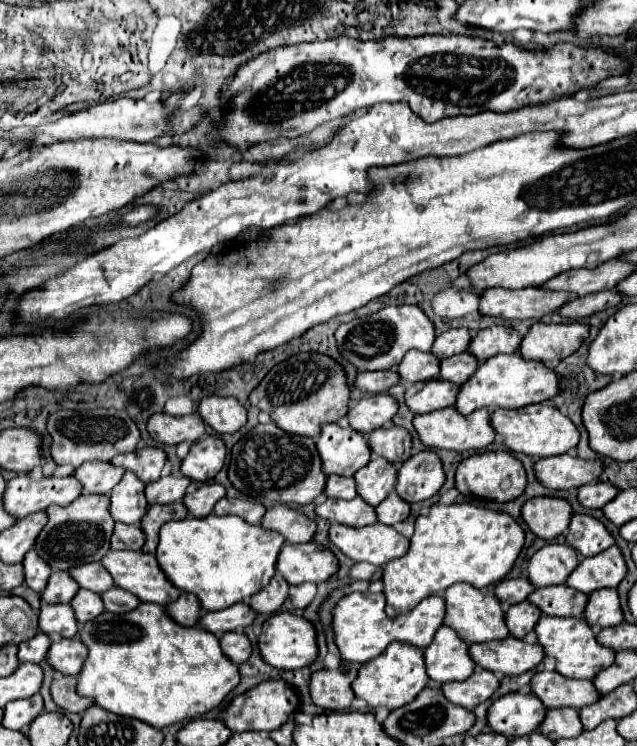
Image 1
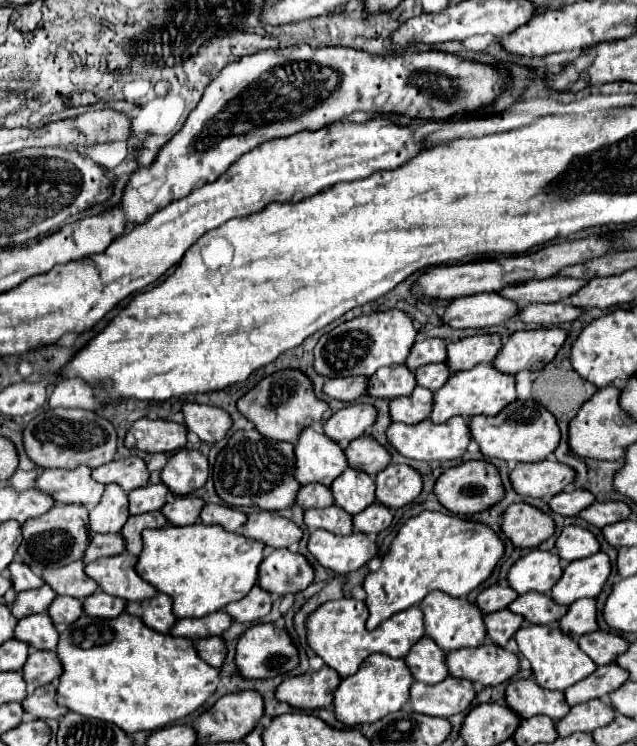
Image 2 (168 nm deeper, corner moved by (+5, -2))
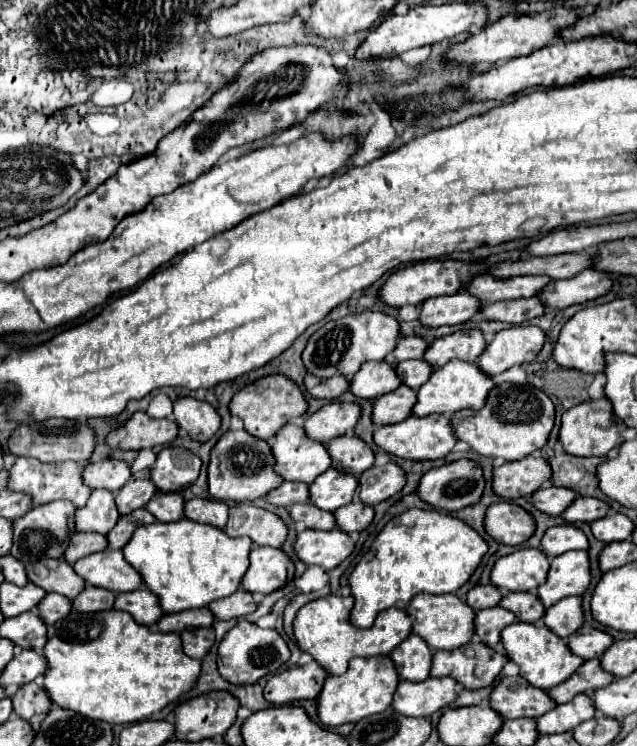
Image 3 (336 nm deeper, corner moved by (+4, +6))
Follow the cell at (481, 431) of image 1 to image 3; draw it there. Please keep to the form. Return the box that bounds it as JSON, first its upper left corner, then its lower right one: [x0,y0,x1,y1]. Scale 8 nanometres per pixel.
[374,414,458,460]

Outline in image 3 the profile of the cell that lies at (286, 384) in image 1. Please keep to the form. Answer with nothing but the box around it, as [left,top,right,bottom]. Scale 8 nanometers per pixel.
[230,374,308,440]

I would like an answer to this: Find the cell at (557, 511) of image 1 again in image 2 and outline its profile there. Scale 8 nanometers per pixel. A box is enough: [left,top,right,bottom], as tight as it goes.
[501,502,555,548]

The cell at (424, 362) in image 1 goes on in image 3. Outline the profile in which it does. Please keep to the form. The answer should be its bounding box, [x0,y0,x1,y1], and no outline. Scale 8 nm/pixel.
[350,362,400,398]

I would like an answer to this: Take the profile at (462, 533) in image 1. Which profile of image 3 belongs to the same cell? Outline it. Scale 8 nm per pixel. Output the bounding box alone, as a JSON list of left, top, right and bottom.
[348,508,488,628]

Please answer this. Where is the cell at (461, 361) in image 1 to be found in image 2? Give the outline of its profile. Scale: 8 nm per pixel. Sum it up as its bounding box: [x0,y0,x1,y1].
[413,362,451,392]

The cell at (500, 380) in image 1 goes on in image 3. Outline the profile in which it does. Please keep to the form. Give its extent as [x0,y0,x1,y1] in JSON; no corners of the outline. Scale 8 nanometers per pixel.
[412,360,496,416]

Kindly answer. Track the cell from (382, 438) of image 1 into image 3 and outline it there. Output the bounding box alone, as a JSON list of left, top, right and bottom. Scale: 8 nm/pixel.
[328,436,374,476]

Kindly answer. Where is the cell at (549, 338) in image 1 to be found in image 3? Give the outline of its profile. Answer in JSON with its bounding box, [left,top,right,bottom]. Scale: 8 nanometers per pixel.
[478,326,546,376]

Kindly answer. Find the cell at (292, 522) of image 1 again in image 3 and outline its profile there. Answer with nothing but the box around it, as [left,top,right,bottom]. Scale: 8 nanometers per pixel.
[226,502,288,548]

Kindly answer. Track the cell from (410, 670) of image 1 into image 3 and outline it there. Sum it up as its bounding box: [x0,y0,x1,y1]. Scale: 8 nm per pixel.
[318,656,400,726]

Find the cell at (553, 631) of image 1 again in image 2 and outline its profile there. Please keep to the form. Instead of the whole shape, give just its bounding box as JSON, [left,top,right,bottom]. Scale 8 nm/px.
[513,624,597,692]

